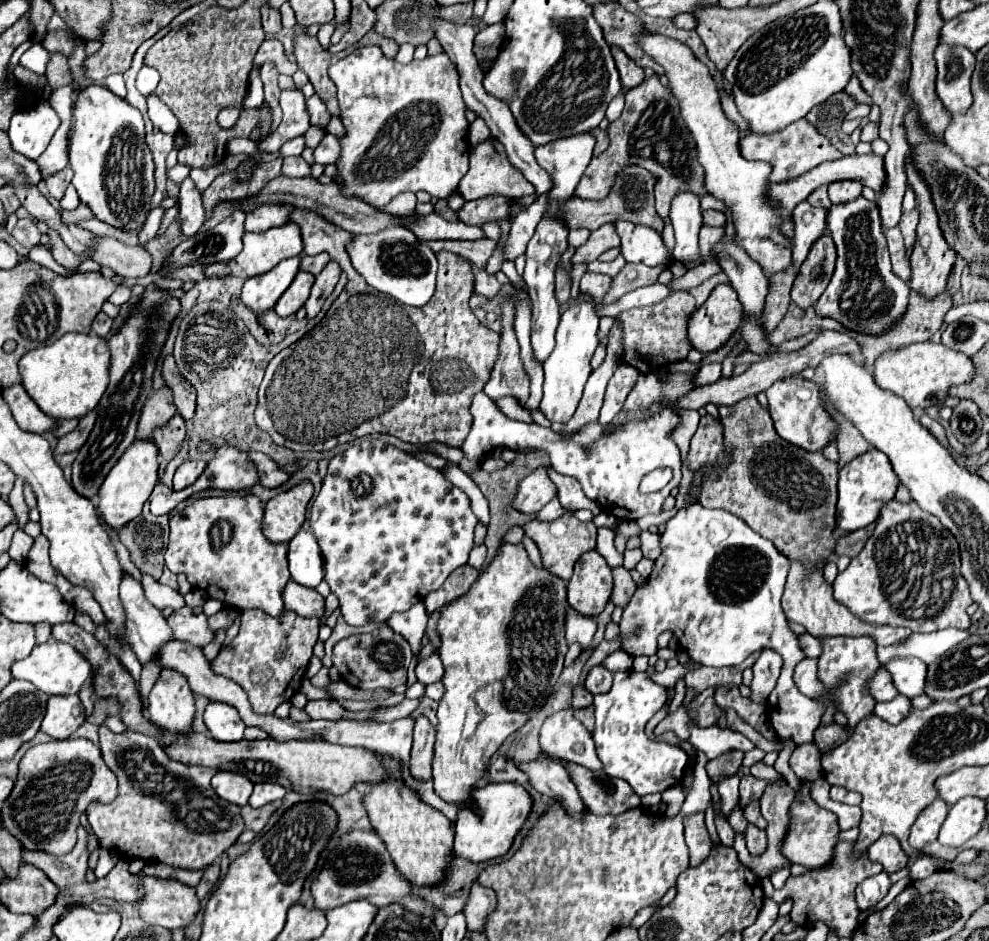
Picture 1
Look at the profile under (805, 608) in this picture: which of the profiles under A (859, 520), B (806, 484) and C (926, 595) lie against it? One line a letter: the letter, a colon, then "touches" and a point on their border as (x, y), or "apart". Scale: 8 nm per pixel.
A: apart
B: touches (805, 564)
C: touches (861, 618)

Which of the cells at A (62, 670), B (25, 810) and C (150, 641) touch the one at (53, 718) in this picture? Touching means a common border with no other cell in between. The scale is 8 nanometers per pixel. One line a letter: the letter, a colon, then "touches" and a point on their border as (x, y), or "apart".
A: touches (63, 694)
B: touches (61, 740)
C: apart

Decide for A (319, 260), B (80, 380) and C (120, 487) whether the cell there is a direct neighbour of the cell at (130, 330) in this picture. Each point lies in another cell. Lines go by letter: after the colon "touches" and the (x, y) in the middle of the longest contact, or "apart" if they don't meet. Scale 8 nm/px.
A: apart
B: touches (109, 373)
C: touches (112, 467)

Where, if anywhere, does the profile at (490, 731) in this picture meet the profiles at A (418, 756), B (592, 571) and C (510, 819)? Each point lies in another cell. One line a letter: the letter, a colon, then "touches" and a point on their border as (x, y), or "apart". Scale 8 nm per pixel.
A: touches (433, 753)
B: touches (566, 594)
C: touches (472, 796)

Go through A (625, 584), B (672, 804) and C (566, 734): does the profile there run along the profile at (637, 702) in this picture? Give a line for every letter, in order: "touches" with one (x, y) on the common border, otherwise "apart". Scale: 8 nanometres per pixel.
A: apart
B: touches (670, 787)
C: touches (596, 752)

